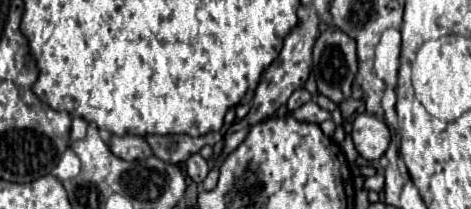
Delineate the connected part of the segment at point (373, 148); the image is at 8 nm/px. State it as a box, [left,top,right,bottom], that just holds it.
[352,113,390,161]

